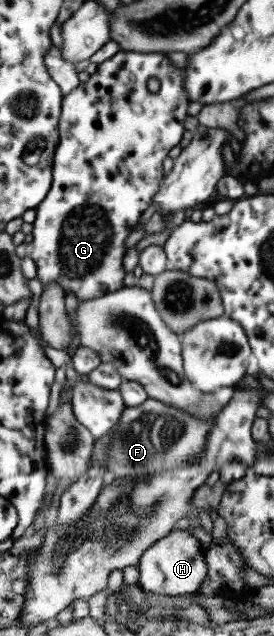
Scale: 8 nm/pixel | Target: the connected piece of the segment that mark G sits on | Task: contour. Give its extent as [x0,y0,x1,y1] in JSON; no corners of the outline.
[31,50,189,301]

